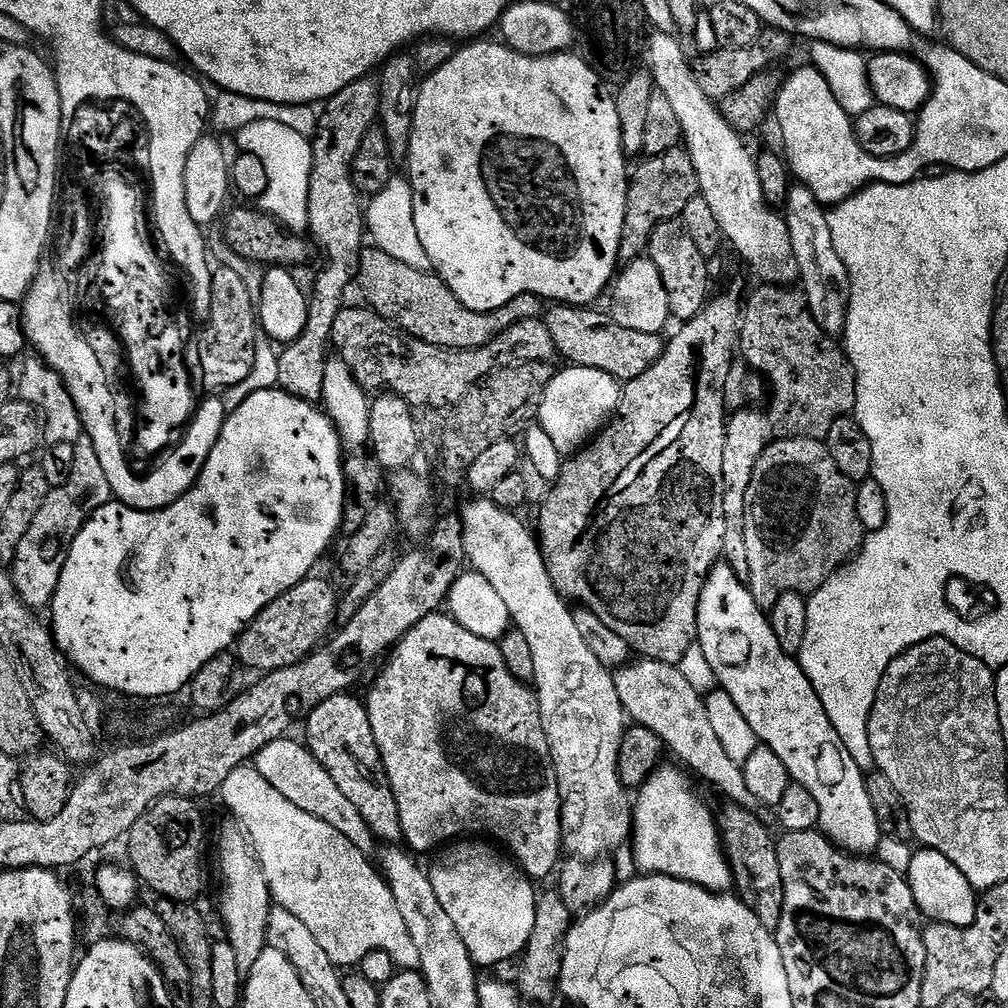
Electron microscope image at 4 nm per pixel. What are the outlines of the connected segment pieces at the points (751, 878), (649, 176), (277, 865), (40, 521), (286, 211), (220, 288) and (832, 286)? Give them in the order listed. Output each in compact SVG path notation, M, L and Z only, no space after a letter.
M733 802L725 803L724 809L719 809L718 823L722 833L722 843L726 849L728 863L732 865L732 875L739 895L745 904L753 909L769 930L780 925L784 909L784 879L778 866L776 840L768 833L768 828L755 816L755 811L749 810Z
M683 147L670 150L661 156L649 156L641 159L640 165L635 165L630 176L628 186L628 206L626 210L626 226L624 227L623 255L628 258L640 258L649 251L654 230L667 220L683 217L686 206L698 194L694 187L694 171L692 169L692 155Z
M255 766L236 768L234 774L230 774L230 778L226 778L226 782L222 782L218 796L219 799L224 799L225 806L237 816L233 817L235 817L240 827L252 839L252 847L255 848L256 856L262 862L262 870L268 879L273 901L276 901L281 907L290 910L290 914L294 914L294 918L299 918L308 927L310 934L314 934L314 938L318 938L318 946L322 946L322 950L326 950L328 957L337 966L344 966L344 964L359 966L362 958L366 958L366 954L370 954L371 952L385 952L386 954L390 954L390 958L395 962L397 969L419 969L420 959L418 958L418 949L414 947L414 938L410 938L410 930L406 930L406 922L402 918L402 910L394 898L387 879L385 879L381 869L375 863L372 865L368 861L371 859L369 859L366 853L358 850L358 846L354 846L354 842L350 842L350 838L342 838L342 834L338 834L338 830L334 830L334 826L326 826L326 822L314 818L314 814L306 814L306 810L298 810L298 806L294 806L294 802L286 802L286 798L270 782L266 782L266 778L262 778L262 774L258 774Z
M84 434L74 443L74 474L70 474L70 482L52 489L46 502L42 502L42 510L38 510L30 530L22 534L18 554L10 565L12 581L20 601L27 608L41 610L51 605L62 578L62 566L70 554L70 546L74 546L74 538L78 538L82 526L93 512L113 503L113 500L110 478L106 478L106 470L102 470L102 461L98 459L94 442Z
M259 121L244 126L235 133L234 140L240 152L253 154L266 169L267 188L258 198L260 210L275 217L285 228L305 233L309 224L310 174L313 172L311 139L282 122Z
M223 266L217 267L212 274L212 309L206 313L208 325L196 344L196 360L200 363L200 380L208 394L220 394L230 388L236 388L254 370L256 344L262 338L262 329L258 319L258 304L246 290L242 278L235 270Z
M798 182L788 191L784 217L790 230L791 242L794 243L795 258L798 260L800 288L807 298L811 316L828 336L841 337L848 318L849 272L834 244L827 211L814 198L813 192Z

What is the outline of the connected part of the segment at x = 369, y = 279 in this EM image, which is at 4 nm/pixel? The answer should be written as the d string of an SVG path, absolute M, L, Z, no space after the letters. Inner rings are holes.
M375 246L361 255L358 288L359 284L373 312L386 317L401 332L407 332L427 344L437 344L440 348L481 348L498 338L498 334L510 330L512 324L537 319L546 308L541 297L522 294L493 312L475 312L454 298L454 290L450 290L450 286L446 286L435 271L414 270L414 266L398 262L398 258Z

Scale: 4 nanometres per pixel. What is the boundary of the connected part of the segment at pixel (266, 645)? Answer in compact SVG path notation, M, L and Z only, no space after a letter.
M309 578L282 593L253 618L234 645L234 655L256 674L277 672L305 660L333 635L338 592L324 580Z

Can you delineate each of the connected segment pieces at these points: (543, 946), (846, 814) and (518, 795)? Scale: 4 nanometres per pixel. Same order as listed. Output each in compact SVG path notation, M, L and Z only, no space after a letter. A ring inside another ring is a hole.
M552 890L536 901L534 916L534 934L530 934L530 942L524 947L520 964L520 982L518 989L525 1001L533 1000L536 1004L548 1004L552 995L557 995L560 987L560 971L564 961L564 937L568 935L574 923L573 905L564 901L559 891Z
M726 562L717 564L704 581L696 634L698 652L700 648L705 662L720 679L719 687L734 700L735 706L742 712L742 718L746 718L754 730L759 743L774 750L774 754L782 758L789 777L795 783L806 786L810 794L814 794L814 799L818 801L820 828L824 835L836 847L843 848L849 854L867 857L875 853L882 833L868 793L865 769L860 768L858 762L854 762L850 750L846 750L842 738L838 738L826 714L826 706L822 706L822 698L818 698L810 678L806 678L800 668L799 659L788 656L782 650L772 629L772 621L766 615L765 609L758 606L751 587Z
M439 611L433 616L422 618L418 626L411 628L401 638L387 660L388 665L381 670L376 685L369 690L368 696L366 695L366 703L370 714L370 726L374 730L374 740L378 742L378 750L384 756L390 786L394 790L394 802L398 802L398 810L402 814L403 843L413 853L421 854L420 852L435 853L441 846L457 838L491 838L497 845L503 846L511 853L516 863L524 869L527 876L532 877L533 881L541 882L540 880L546 879L552 871L553 875L561 863L564 848L558 774L554 766L550 742L542 726L540 703L536 700L535 691L525 681L519 680L510 672L510 667L500 653L499 643L495 640L478 638L478 634L470 634L470 630L461 626L451 614Z

